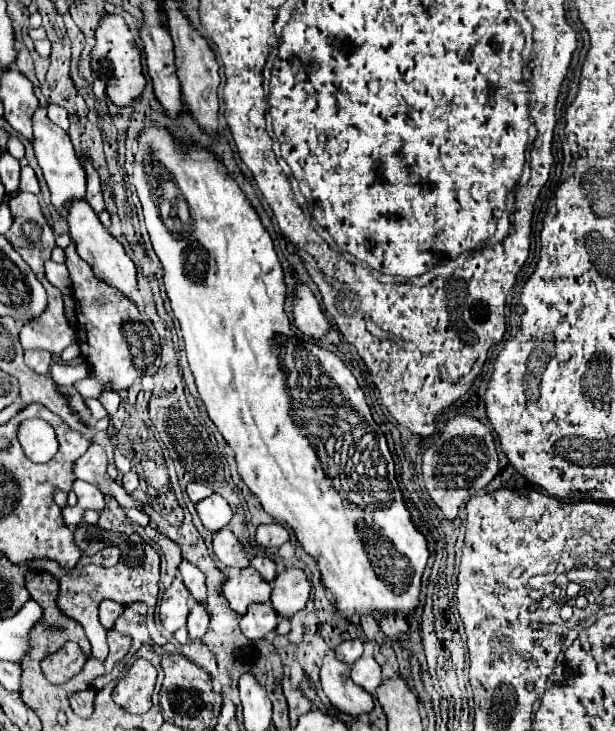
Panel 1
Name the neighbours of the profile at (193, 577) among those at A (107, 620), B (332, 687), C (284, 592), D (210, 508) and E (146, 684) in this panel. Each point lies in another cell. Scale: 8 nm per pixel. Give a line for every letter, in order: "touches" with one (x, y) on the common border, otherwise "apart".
A: apart
B: apart
C: apart
D: apart
E: apart

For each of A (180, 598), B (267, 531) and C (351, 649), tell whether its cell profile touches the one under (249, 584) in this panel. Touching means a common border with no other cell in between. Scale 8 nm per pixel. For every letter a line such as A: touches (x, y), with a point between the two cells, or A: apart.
A: apart
B: apart
C: apart

